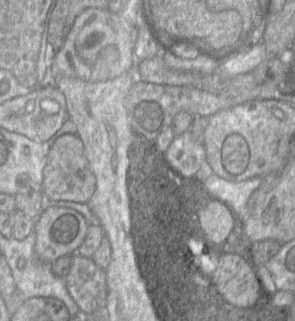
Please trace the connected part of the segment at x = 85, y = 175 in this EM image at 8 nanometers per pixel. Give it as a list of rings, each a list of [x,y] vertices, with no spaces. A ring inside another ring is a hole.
[[[63,134],[50,146],[43,171],[42,192],[48,202],[60,200],[87,203],[96,189],[96,177],[85,155],[85,148],[77,134]]]

